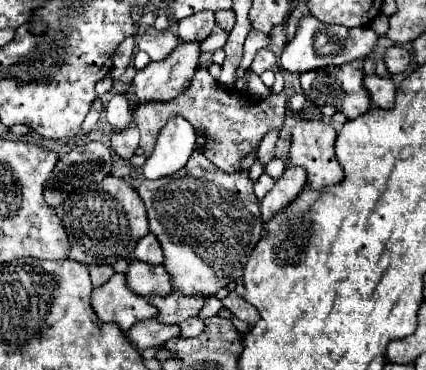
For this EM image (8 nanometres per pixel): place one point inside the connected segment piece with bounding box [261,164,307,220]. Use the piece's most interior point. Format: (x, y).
(288, 187)

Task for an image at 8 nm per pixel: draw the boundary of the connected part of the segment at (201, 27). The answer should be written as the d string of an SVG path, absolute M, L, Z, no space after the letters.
M197 12L195 16L179 20L179 38L183 42L193 42L193 40L205 40L211 34L211 28L215 24L215 14L213 12Z

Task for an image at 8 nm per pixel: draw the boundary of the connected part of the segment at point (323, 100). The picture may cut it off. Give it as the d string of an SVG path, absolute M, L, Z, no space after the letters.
M355 60L343 66L331 68L317 68L311 72L301 74L301 88L315 106L335 106L339 112L345 114L347 120L355 120L363 112L371 108L371 96L367 96L367 88L363 88L363 60Z

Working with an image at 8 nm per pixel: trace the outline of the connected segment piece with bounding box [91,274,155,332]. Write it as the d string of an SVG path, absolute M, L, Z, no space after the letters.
M113 274L107 284L95 288L91 304L101 322L117 322L123 332L139 320L155 318L155 306L127 288L125 274Z

